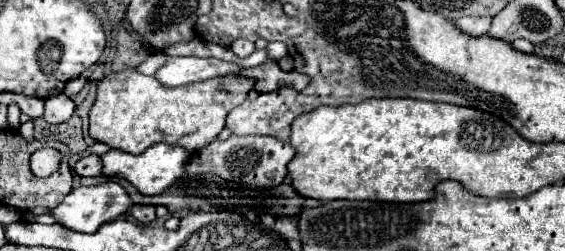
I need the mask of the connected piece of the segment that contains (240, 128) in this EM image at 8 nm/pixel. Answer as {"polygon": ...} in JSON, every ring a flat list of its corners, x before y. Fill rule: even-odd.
{"polygon":[[287,86,269,94,259,94,257,100,241,104,229,112,227,128,237,136,261,134,287,140,291,120,295,118,293,110,289,110,291,94,295,94,295,90]]}

